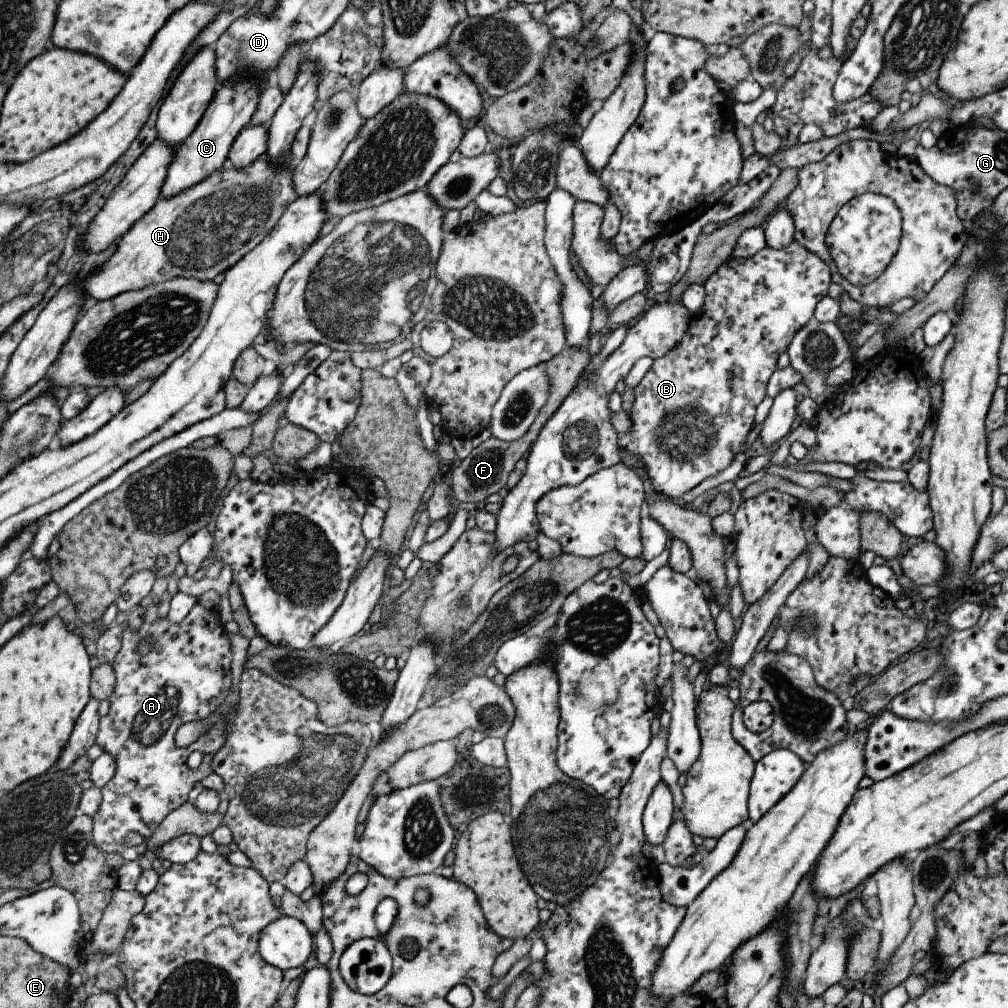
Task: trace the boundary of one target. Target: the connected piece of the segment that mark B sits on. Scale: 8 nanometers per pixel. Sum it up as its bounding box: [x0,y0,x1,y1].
[616,240,830,498]

